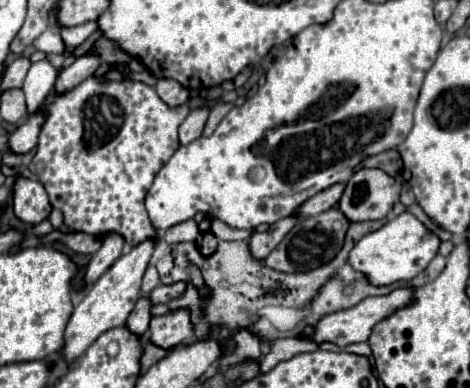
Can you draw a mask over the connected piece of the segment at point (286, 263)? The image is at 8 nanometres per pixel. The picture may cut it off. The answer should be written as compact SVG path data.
M337 207L323 211L315 217L301 219L301 223L297 223L285 235L285 239L269 253L269 257L265 259L265 265L283 273L301 273L301 271L311 271L315 267L321 267L339 253L347 227L349 227L349 221Z

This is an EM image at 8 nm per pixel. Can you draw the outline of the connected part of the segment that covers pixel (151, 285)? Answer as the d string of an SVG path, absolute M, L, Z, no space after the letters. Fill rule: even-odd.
M147 267L145 275L143 275L143 287L141 287L143 295L149 295L157 285L159 285L159 273L157 273L157 269L155 267Z

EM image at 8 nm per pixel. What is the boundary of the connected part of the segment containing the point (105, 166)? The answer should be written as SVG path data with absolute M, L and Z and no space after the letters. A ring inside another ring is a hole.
M97 77L85 79L65 95L49 95L43 103L49 113L41 133L37 153L29 163L29 171L43 183L49 201L65 215L65 225L73 231L105 237L117 233L127 245L135 247L145 239L159 241L157 229L151 225L145 211L145 193L151 187L157 171L179 149L177 129L189 113L187 105L169 107L159 99L153 87L139 81L105 81Z

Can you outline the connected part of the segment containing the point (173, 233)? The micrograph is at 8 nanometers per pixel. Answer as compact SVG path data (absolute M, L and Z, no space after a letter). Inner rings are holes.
M191 219L191 221L179 223L179 225L171 227L171 229L167 229L163 239L167 243L185 243L187 241L195 241L199 234L200 231L197 229L197 223Z

